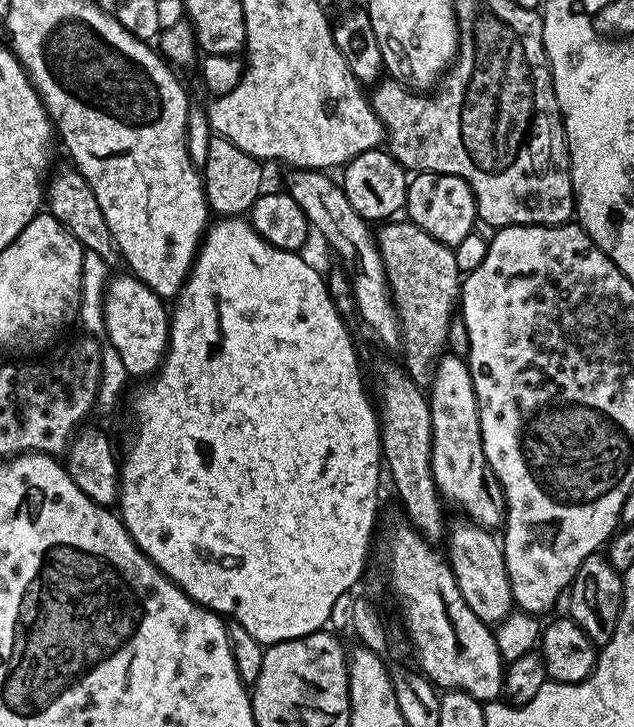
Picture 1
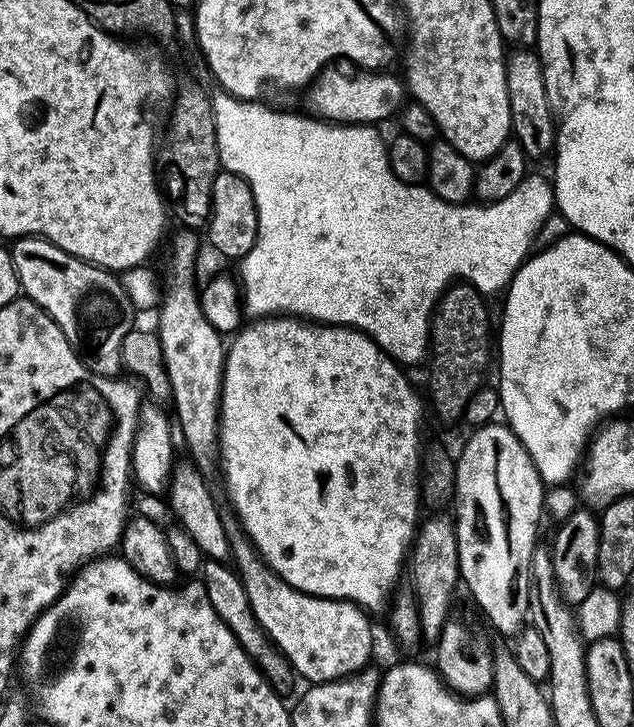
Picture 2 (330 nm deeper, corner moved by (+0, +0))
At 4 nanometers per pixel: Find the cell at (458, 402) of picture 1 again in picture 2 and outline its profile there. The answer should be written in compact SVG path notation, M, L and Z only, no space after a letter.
M507 423L484 424L468 441L464 444L460 456L456 460L456 498L454 501L454 519L456 522L456 537L458 538L458 562L460 563L460 579L463 587L468 587L468 592L472 595L472 600L484 611L484 616L501 632L504 636L515 638L524 631L526 621L530 616L530 593L532 591L532 556L535 554L538 541L536 541L536 531L540 528L540 515L545 515L545 493L546 485L541 480L530 454L522 446L522 442Z

